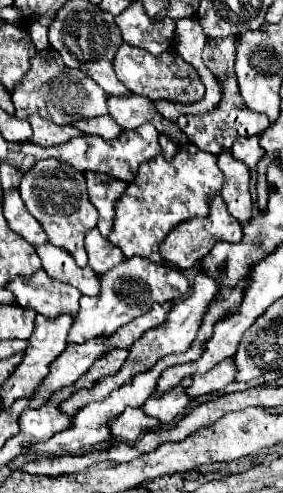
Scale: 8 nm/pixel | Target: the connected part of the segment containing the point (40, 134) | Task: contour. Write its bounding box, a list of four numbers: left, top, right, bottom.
[29,115,83,147]

